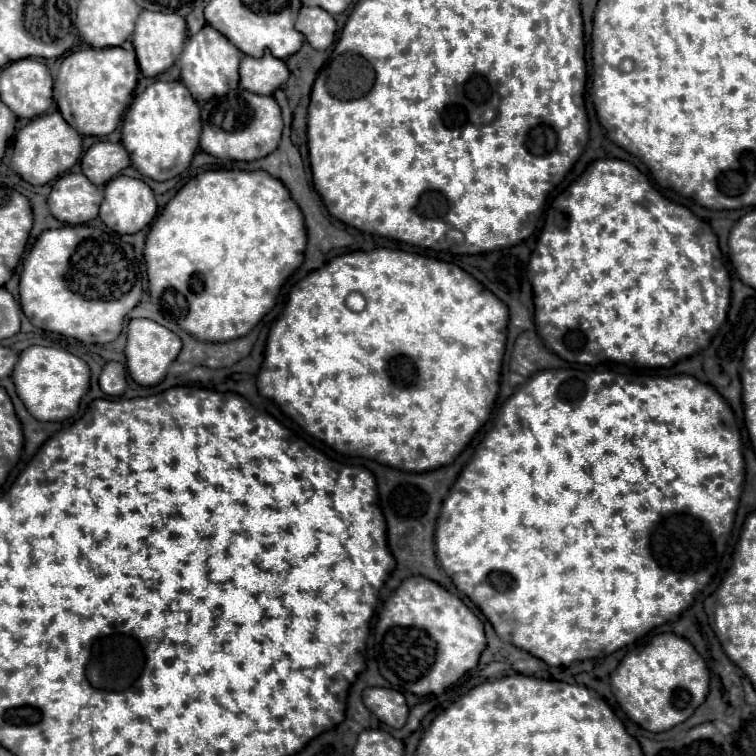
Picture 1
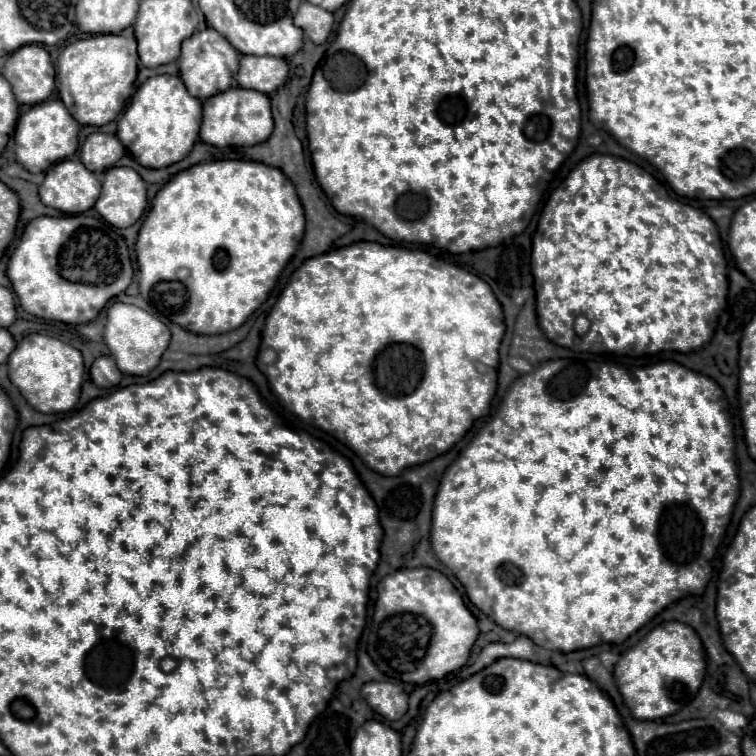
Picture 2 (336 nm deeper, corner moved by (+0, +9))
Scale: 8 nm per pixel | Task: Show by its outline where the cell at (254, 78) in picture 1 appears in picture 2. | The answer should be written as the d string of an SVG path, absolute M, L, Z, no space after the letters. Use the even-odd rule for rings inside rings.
M240 56L236 80L242 88L252 88L272 94L288 78L288 64L284 58L274 56Z

